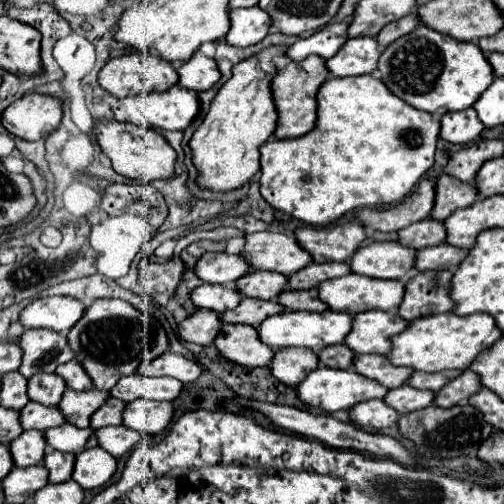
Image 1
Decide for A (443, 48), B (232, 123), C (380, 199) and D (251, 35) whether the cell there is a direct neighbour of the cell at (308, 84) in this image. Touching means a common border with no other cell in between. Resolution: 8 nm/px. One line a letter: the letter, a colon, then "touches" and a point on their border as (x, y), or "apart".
A: apart
B: touches (274, 102)
C: touches (316, 116)
D: apart

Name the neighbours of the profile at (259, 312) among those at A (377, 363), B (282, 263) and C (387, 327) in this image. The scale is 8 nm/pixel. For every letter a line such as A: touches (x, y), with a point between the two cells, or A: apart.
A: apart
B: apart
C: apart

